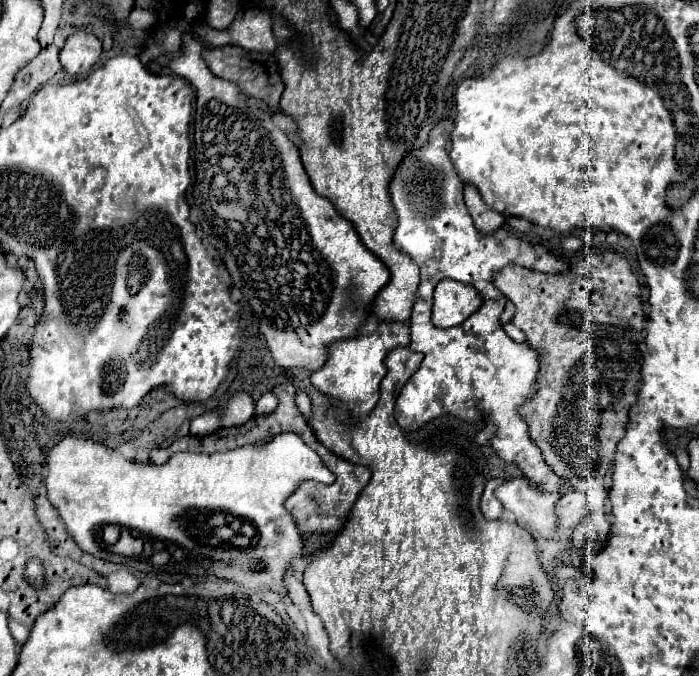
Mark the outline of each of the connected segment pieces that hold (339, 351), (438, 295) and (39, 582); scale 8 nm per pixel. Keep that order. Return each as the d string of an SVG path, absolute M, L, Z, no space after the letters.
M391 322L391 324L379 324L377 328L383 328L381 332L375 330L367 336L355 336L355 338L345 338L329 344L327 348L327 362L311 374L311 384L321 390L323 394L329 394L333 398L345 400L351 408L351 412L365 416L369 410L375 408L379 400L379 384L385 376L385 364L383 358L387 356L389 350L395 346L407 346L409 344L409 324L401 322Z
M445 278L435 286L431 320L437 328L453 328L471 316L479 306L481 296L477 296L473 286Z
M31 558L25 564L25 578L33 588L41 588L45 584L45 568L39 558Z

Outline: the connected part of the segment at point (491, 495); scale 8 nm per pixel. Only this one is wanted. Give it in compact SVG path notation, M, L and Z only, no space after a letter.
M495 476L495 478L491 478L487 482L483 498L481 498L481 512L485 514L485 518L491 518L491 520L493 518L501 518L503 508L501 508L501 502L495 498L495 488L499 484L503 484L503 482L505 482L505 476Z

